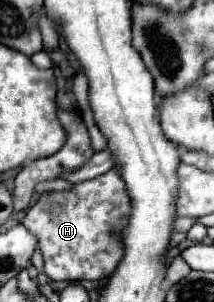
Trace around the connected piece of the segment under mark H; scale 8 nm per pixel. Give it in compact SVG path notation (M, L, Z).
M118 168L110 172L76 184L68 192L46 192L38 198L38 202L28 210L24 218L24 226L36 234L38 246L44 254L44 272L50 280L102 280L114 272L114 266L122 260L122 240L114 238L114 230L122 230L126 226L126 214L130 212L130 196L126 194L126 186Z

